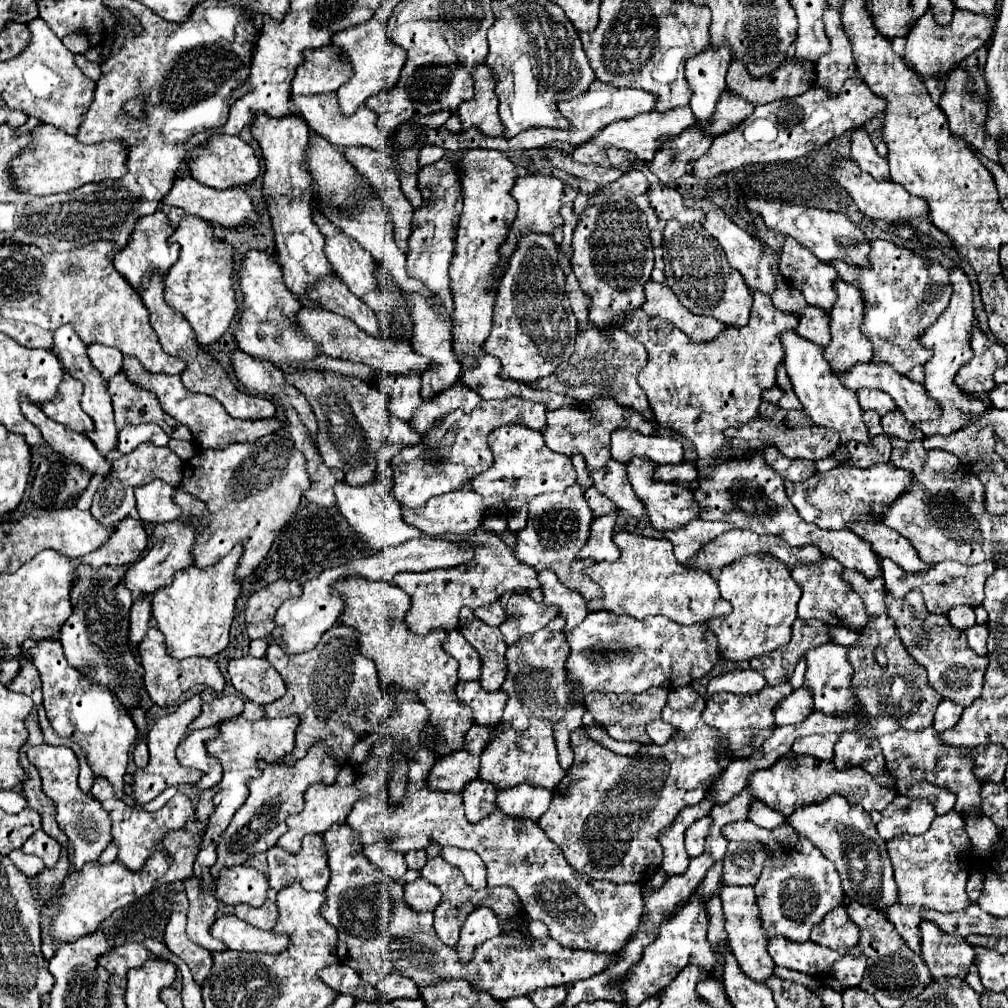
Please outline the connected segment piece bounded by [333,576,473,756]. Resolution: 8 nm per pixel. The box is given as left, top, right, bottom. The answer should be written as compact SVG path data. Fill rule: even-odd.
M349 576L349 580L337 580L333 584L333 590L347 602L341 614L341 624L351 626L357 632L357 642L359 642L359 652L363 652L365 658L373 660L377 666L377 676L383 686L383 690L389 688L405 688L417 692L417 698L425 704L429 710L429 724L435 726L435 734L423 734L427 736L427 746L433 750L437 756L447 756L449 752L455 752L457 748L463 746L463 736L471 728L473 722L473 712L467 704L457 700L455 696L455 684L457 684L457 660L453 660L447 652L443 652L443 640L445 640L445 630L433 628L427 634L415 634L405 626L405 614L411 606L411 596L407 596L399 586L393 582L371 582L371 580L361 580L361 576Z

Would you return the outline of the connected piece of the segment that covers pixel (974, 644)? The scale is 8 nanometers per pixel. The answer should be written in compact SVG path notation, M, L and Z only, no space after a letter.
M975 624L971 628L965 630L967 634L967 644L981 656L987 656L987 636L989 636L989 630L985 624Z

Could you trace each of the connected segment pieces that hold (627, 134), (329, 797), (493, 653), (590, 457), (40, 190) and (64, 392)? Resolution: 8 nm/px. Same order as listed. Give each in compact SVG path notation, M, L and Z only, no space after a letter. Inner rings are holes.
M689 106L675 108L673 112L657 112L655 110L655 112L647 112L647 114L637 114L631 120L609 124L605 130L597 132L589 142L585 142L579 150L575 150L573 156L575 156L577 162L585 162L585 164L593 162L593 164L601 164L601 166L611 166L609 160L607 160L607 148L617 146L621 150L637 154L637 158L643 160L643 162L651 162L655 152L659 150L659 138L661 136L675 138L683 132L683 128L689 128L689 126L693 126L693 114L691 114Z
M313 784L305 790L305 808L297 814L297 816L291 816L287 820L287 826L289 830L277 840L277 846L279 848L285 848L287 852L295 854L301 850L301 838L305 834L323 834L325 830L329 830L333 824L337 822L345 822L347 820L347 814L351 812L353 804L363 798L365 792L361 792L359 788L355 788L353 784L351 786L339 786L339 784L331 784L331 786L325 786L325 784Z
M463 608L459 614L457 630L465 636L465 640L479 652L481 658L481 680L479 684L485 690L499 690L507 676L505 662L505 642L499 628L493 628L475 618L473 610Z
M597 398L597 400L587 403L587 406L589 408L587 412L576 408L559 408L559 410L547 412L547 424L545 424L545 428L541 428L541 434L545 438L547 448L553 452L559 452L565 456L573 456L573 454L585 456L589 470L599 470L611 460L609 436L615 428L633 428L643 434L657 432L655 422L651 422L651 420L647 422L641 412L625 408L625 406L617 404L615 400ZM603 410L607 410L607 412L603 412Z
M37 126L31 130L31 146L21 150L21 154L11 160L11 176L13 186L19 192L47 196L59 192L71 192L87 182L103 182L103 180L119 180L125 176L125 160L127 154L123 152L123 144L119 142L99 142L99 144L81 144L77 138L67 136L65 132L53 126Z
M65 372L57 390L57 398L43 402L41 410L49 418L65 424L75 432L93 430L93 420L81 408L81 394L83 394L83 384L75 380L69 372Z

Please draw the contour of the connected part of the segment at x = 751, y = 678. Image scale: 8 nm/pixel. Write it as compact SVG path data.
M733 670L727 674L721 674L717 678L709 680L707 696L713 696L717 692L731 692L731 694L755 694L765 688L765 678L757 670Z

